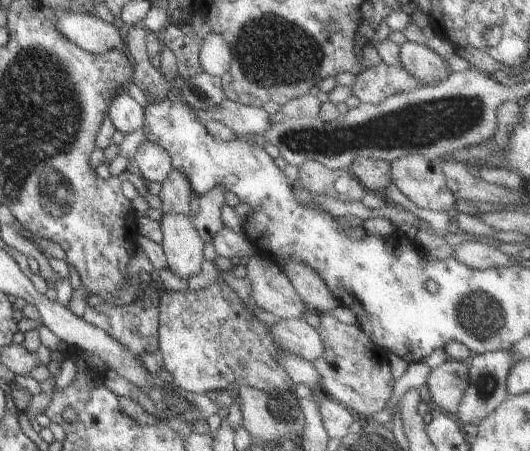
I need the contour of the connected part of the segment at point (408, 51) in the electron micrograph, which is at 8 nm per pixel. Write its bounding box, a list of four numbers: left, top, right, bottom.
[398,41,452,85]

